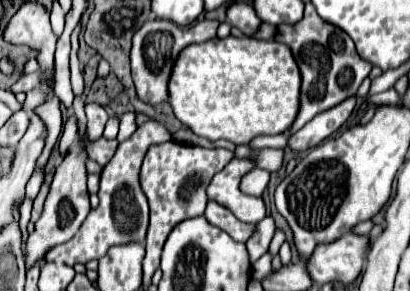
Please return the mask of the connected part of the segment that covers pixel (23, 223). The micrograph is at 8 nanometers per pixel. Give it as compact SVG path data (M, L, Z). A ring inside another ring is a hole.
M25 197L23 204L20 207L20 220L19 220L19 226L20 231L22 233L22 250L23 253L25 253L25 247L26 247L26 240L29 236L29 232L27 231L27 224L30 221L31 217L31 210L33 205L33 199L29 199L28 197Z

